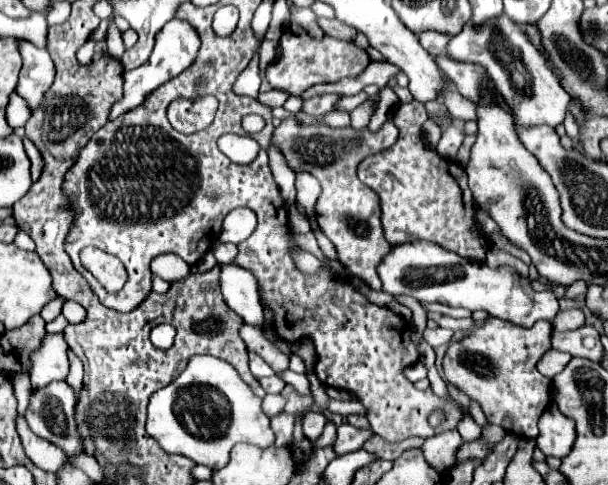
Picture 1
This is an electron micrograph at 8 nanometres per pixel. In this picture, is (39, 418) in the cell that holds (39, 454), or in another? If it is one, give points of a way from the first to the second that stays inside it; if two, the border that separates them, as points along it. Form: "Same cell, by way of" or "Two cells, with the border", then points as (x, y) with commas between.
Two cells, with the border (25, 416), (30, 429), (38, 437), (50, 441), (52, 445), (59, 448), (69, 460)

